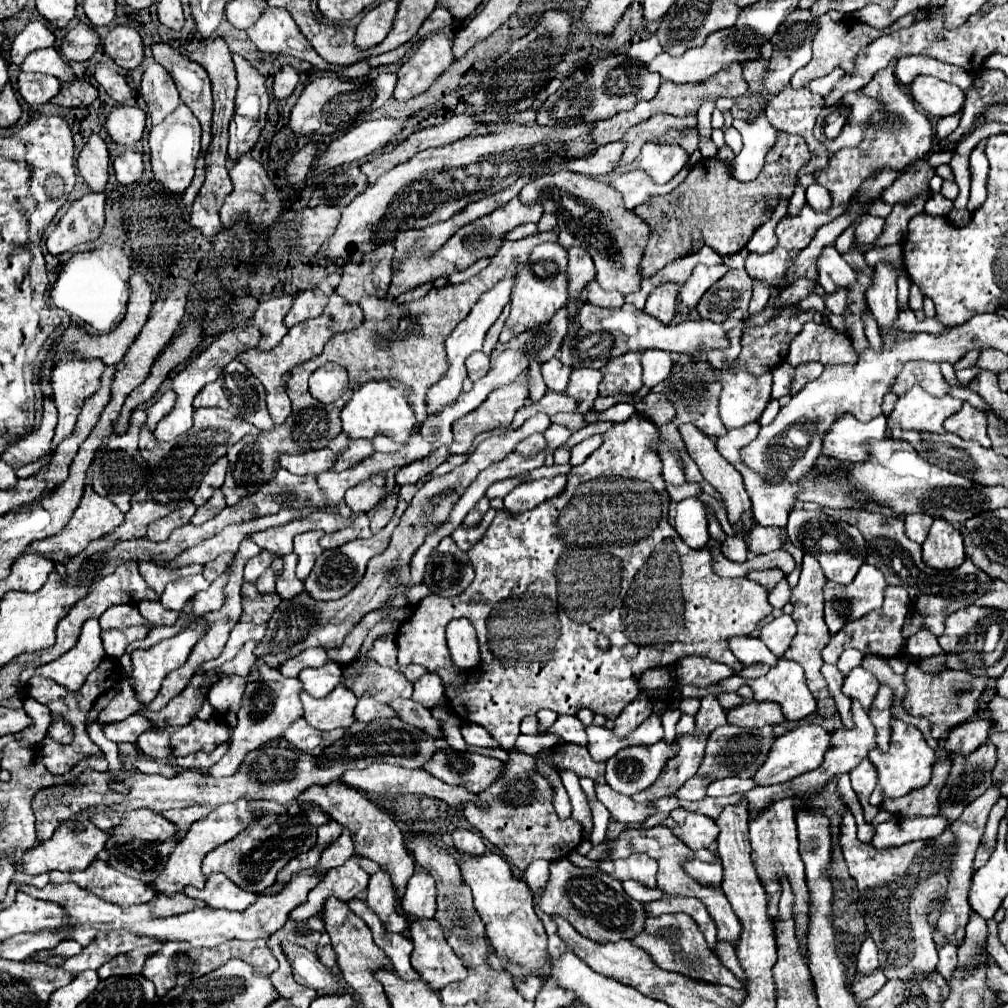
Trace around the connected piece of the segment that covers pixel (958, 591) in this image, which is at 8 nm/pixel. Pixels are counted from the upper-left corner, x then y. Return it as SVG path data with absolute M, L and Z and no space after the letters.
M810 504L810 508L818 508L820 512L832 514L836 520L842 520L846 524L856 526L862 536L866 538L866 562L880 568L886 576L888 584L902 586L910 594L910 606L912 610L920 612L926 618L926 628L930 628L934 634L944 632L944 620L946 616L954 614L956 610L974 604L982 594L990 588L990 578L982 568L978 568L970 558L966 558L958 568L952 570L938 570L930 568L922 560L922 546L912 542L904 532L902 520L890 520L890 516L874 516L872 512L866 512L864 508L844 508L844 510L832 510L832 508L820 508L816 504Z

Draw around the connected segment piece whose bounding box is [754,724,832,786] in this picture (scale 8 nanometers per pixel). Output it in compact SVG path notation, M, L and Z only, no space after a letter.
M804 724L804 726L798 726L790 732L786 732L784 736L780 736L774 742L774 748L770 750L766 764L754 774L754 780L760 786L768 786L768 784L780 784L780 782L792 780L804 772L816 770L824 762L824 754L830 750L830 738L832 738L832 732L824 730L818 724Z

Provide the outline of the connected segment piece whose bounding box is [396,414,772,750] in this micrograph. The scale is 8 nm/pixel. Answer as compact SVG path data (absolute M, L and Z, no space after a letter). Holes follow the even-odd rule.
M634 414L630 420L614 424L606 434L604 434L604 442L602 446L580 466L574 466L568 474L568 484L564 488L562 494L538 504L536 508L524 512L524 514L508 514L506 510L498 510L496 518L492 520L490 528L486 530L486 534L482 536L480 542L476 542L466 554L474 566L474 580L472 584L458 596L452 598L442 598L442 596L426 596L412 612L412 616L402 624L402 628L398 628L396 634L396 642L398 642L398 664L400 666L408 666L410 662L414 664L422 664L424 668L428 668L428 672L434 672L442 678L444 686L446 686L446 700L448 700L448 708L452 712L456 712L456 716L460 716L462 722L474 722L482 728L486 728L492 738L500 744L500 748L510 750L514 748L514 742L520 734L520 722L524 716L536 714L542 708L550 708L556 714L576 714L580 708L590 708L594 714L602 714L606 718L616 718L626 704L630 704L638 694L638 676L648 670L648 668L658 668L658 666L666 666L666 664L674 664L680 656L686 654L696 654L696 656L708 656L710 660L722 662L726 666L730 666L734 672L742 670L744 666L738 662L738 658L730 652L728 648L728 638L736 636L736 634L752 634L752 630L758 626L758 622L762 618L766 618L772 612L772 606L768 604L768 590L748 578L722 578L714 572L714 556L710 554L708 548L700 548L694 550L688 544L684 544L684 540L678 536L676 528L670 526L668 522L668 508L670 508L670 498L666 494L666 482L662 480L662 464L658 460L656 452L650 452L648 442L654 438L654 432L658 432L658 428L642 418L640 414ZM546 612L554 612L554 620L546 620ZM490 616L494 616L494 624L502 624L502 640L534 640L534 644L538 644L538 652L542 652L542 656L534 656L534 660L498 660L498 656L494 656L494 652L490 652L490 628L486 628L486 620L490 620ZM454 618L468 618L472 620L476 632L478 632L478 642L480 642L480 654L482 654L482 662L478 666L478 670L474 672L458 672L452 666L450 660L450 652L446 646L446 636L444 630L448 626L450 620ZM598 636L606 636L610 640L608 650L598 648L596 640Z

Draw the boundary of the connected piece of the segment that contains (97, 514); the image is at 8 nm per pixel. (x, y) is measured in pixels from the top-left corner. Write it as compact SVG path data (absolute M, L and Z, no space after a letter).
M88 484L84 488L84 494L82 494L82 500L72 516L72 520L66 524L66 528L60 532L60 534L54 534L54 536L48 536L46 540L38 540L36 544L32 544L32 548L40 554L50 554L52 550L62 550L66 552L68 556L76 556L80 554L88 542L96 540L96 538L102 538L110 532L114 532L116 526L120 526L124 522L124 512L120 508L116 508L116 504L112 500L108 500L106 496L98 496L94 492L94 488Z

